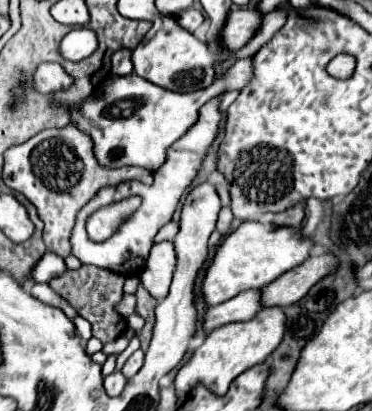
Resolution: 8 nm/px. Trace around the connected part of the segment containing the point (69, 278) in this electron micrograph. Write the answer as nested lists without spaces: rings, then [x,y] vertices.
[[[83,265],[77,271],[67,271],[65,275],[49,281],[51,289],[59,293],[63,299],[67,299],[79,311],[79,315],[91,323],[93,337],[97,337],[101,343],[115,341],[127,329],[127,321],[115,311],[115,303],[123,297],[123,283],[125,283],[123,275],[115,275],[113,271],[99,269],[93,265]]]

